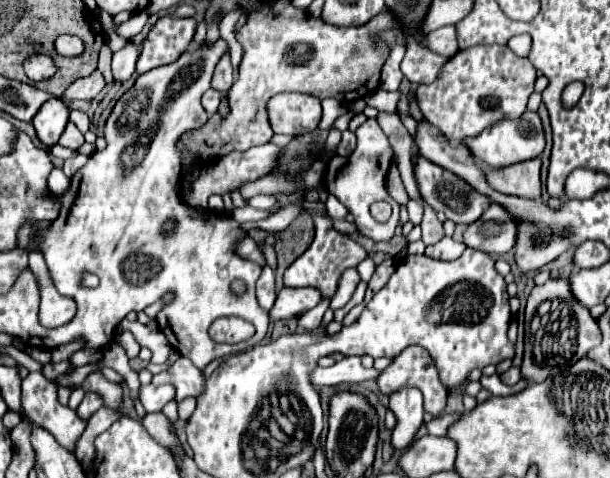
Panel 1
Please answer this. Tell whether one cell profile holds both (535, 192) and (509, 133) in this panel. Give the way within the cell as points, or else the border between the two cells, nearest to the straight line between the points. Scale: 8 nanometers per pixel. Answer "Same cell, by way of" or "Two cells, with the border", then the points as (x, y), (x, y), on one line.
Two cells, with the border (482, 164), (488, 165), (490, 168), (501, 168), (521, 163), (521, 161), (528, 161), (529, 159), (534, 159), (535, 157), (539, 156)

